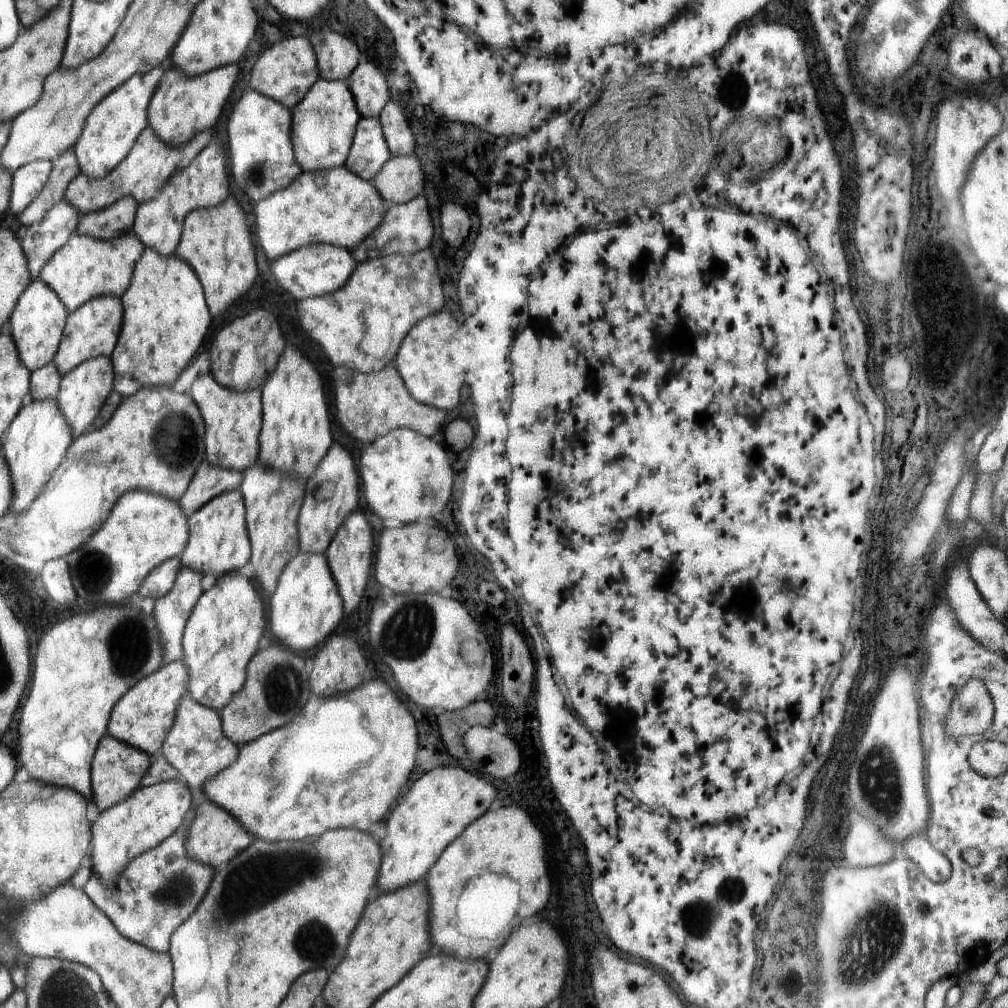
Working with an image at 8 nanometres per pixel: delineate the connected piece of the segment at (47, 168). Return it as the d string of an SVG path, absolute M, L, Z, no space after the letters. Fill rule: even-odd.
M51 160L32 161L20 169L16 169L14 188L11 192L11 212L19 215L42 192L54 170Z

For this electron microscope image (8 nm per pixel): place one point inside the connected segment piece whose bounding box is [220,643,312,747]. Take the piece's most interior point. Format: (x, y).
(276, 688)

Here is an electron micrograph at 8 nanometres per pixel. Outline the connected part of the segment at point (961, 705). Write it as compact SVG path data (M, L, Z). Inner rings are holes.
M977 679L967 680L964 688L952 701L951 709L946 719L945 731L955 737L984 732L992 724L994 713L994 705L984 683Z

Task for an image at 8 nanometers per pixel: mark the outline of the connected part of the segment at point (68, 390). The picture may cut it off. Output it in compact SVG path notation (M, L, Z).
M96 357L84 361L70 373L61 376L58 394L55 396L59 409L71 429L71 437L77 439L92 430L92 422L100 412L105 399L114 390L114 363L108 357Z

